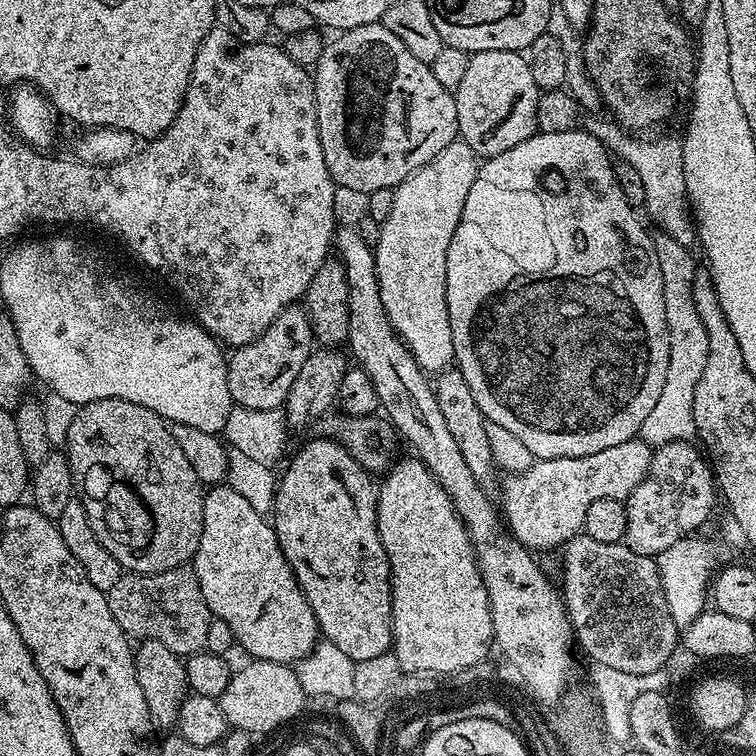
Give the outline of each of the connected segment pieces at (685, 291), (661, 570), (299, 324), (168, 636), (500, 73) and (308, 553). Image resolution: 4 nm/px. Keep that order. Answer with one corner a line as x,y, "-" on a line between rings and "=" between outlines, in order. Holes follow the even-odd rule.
657,231
652,237
654,254
658,254
658,266
662,266
662,298
666,302
666,322
670,358
666,366
666,382
662,394
658,394
657,404
650,410
642,429
642,439
649,446
669,444
675,440
691,441
696,436
694,426
694,390
702,370
706,370
706,354
710,342
702,318
698,318
698,306
694,306
692,283
698,271
692,248
674,242
670,234
=
699,535
687,536
674,542
667,550
655,556
658,574
662,578
662,590
666,594
666,606
670,606
670,618
674,618
677,628
683,630
706,611
710,600
710,585
714,573
721,563
720,552
712,540
699,540
-
705,603
705,604
704,604
=
300,306
284,308
282,314
278,314
278,318
270,322
268,329
258,339
235,349
228,356
228,385
233,405
260,411
279,409
290,394
290,386
294,386
294,378
298,378
298,370
302,370
306,358
311,356
313,351
314,341
308,313
=
181,566
165,572
125,571
106,595
114,622
133,641
154,639
181,658
205,651
206,633
214,617
206,606
206,598
202,598
202,586
198,586
191,567
=
486,50
471,53
466,62
466,71
462,82
454,90
456,98
456,117
460,127
459,139
465,140
474,150
477,158
487,158
503,154
510,146
518,146
518,142
526,142
526,138
536,135
536,107
541,90
534,82
531,66
519,52
510,50
=
337,439
312,440
289,462
284,476
282,472
279,477
276,486
276,501
272,503
270,513
270,523
276,529
276,537
282,546
282,554
286,558
286,562
290,562
292,573
295,574
296,580
300,584
306,602
310,602
310,610
314,610
314,618
318,622
323,639
333,643
334,646
338,646
343,653
348,654
349,658
354,661
378,658
378,654
389,651
392,646
392,571
388,565
388,555
382,546
382,538
378,534
378,526
376,525
377,491
378,484
373,473
364,469

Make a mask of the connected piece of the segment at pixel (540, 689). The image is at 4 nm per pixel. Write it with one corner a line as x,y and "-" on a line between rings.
340,226
334,233
334,252
344,263
346,286
350,286
347,351
358,367
370,374
370,382
374,382
374,391
378,393
380,408
388,423
396,429
403,443
405,440
416,451
413,453
430,470
430,474
434,474
456,507
456,513
467,524
478,570
490,598
495,647
504,651
505,658
528,683
527,691
541,705
559,705
565,699
564,691
572,676
572,648
574,652
572,624
568,621
564,599
557,587
555,590
548,581
539,562
532,557
535,555
506,531
497,507
495,510
492,506
492,498
467,468
462,450
458,450
450,435
429,373
420,369
414,354
410,354
394,326
390,326
386,306
382,306
382,294
378,290
373,245
362,242
362,234
358,234
356,227

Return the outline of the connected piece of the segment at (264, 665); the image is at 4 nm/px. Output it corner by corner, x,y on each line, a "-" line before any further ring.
251,659
247,663
233,671
229,685
218,697
220,709
229,727
259,736
298,717
308,702
308,695
300,684
297,671
291,665
269,660

